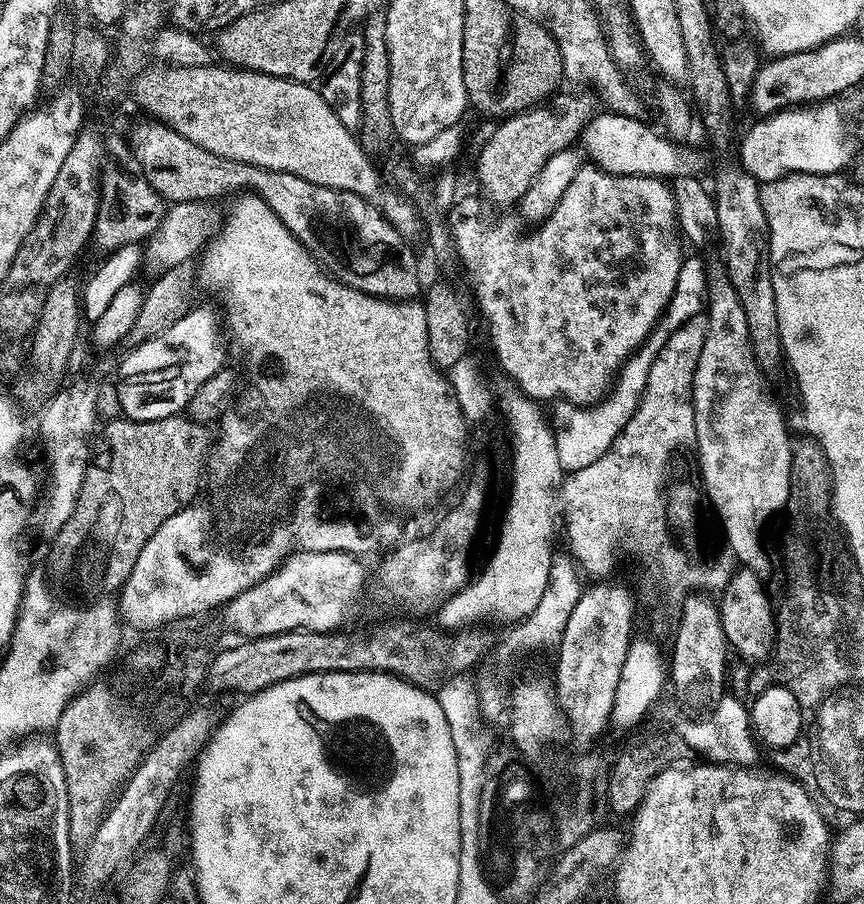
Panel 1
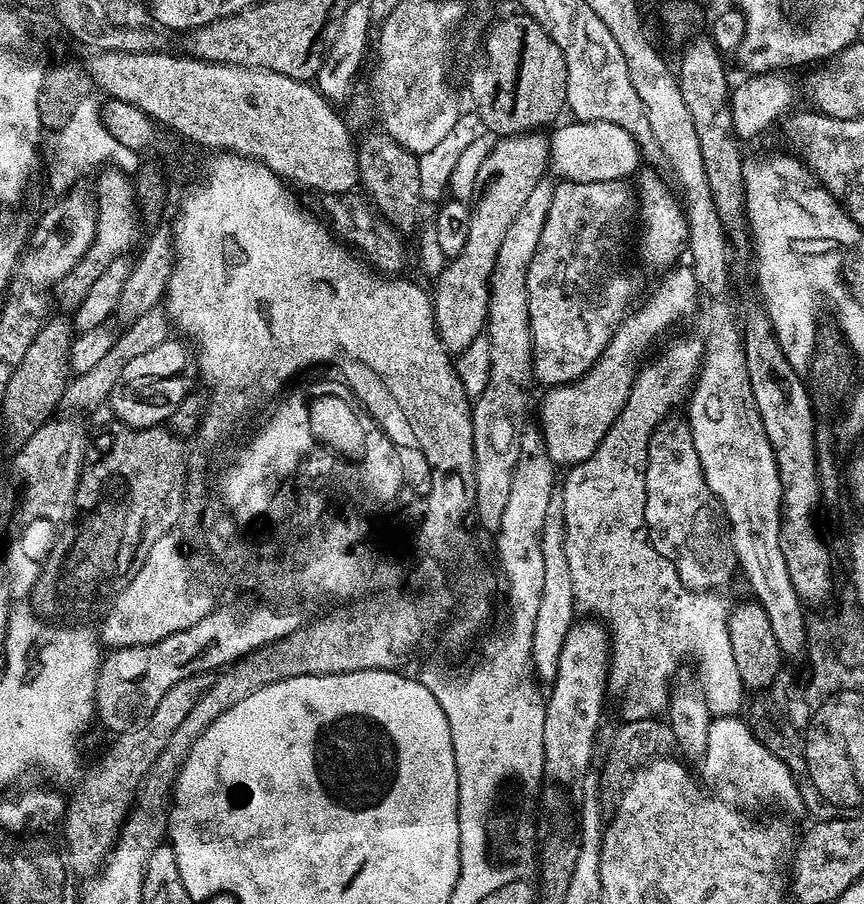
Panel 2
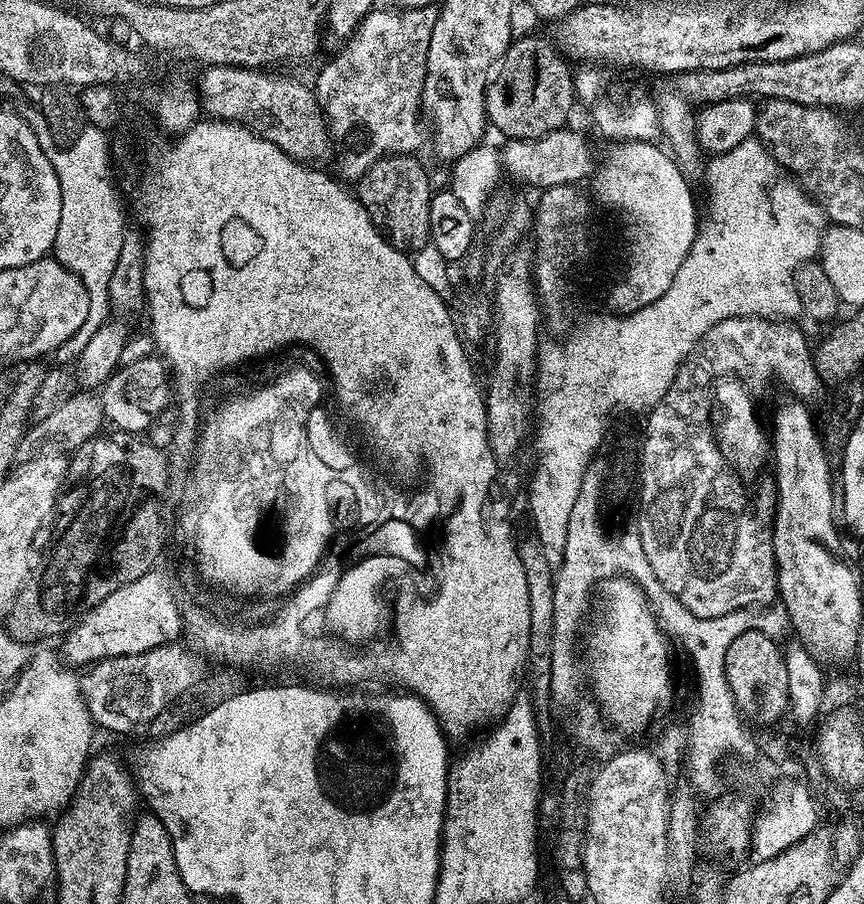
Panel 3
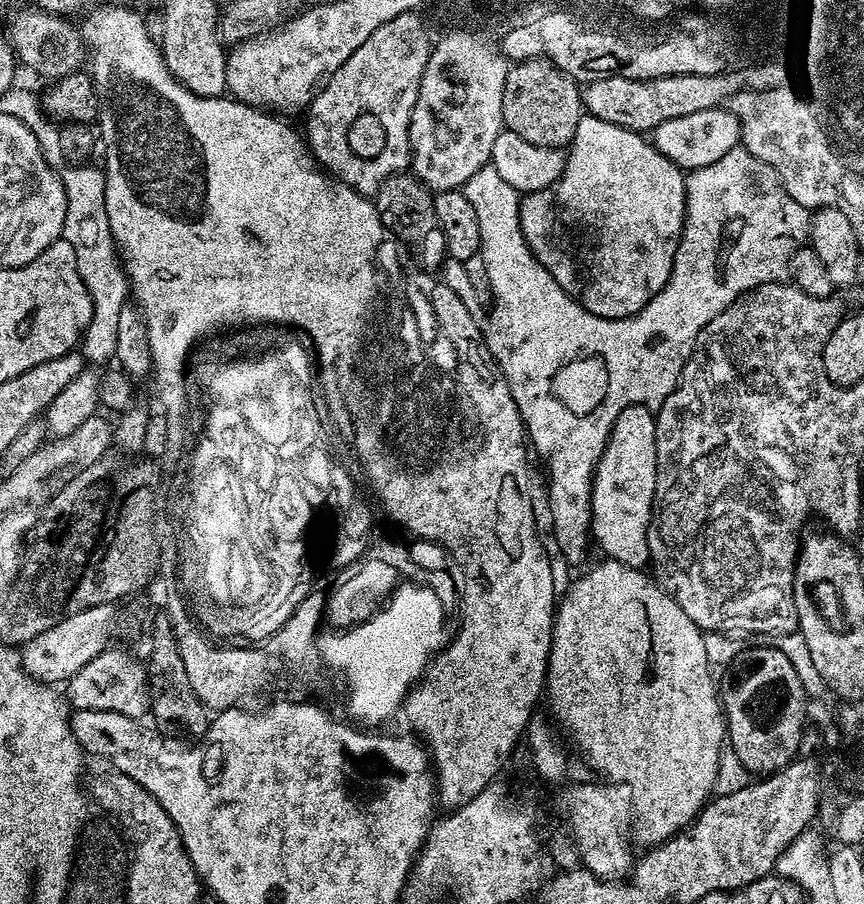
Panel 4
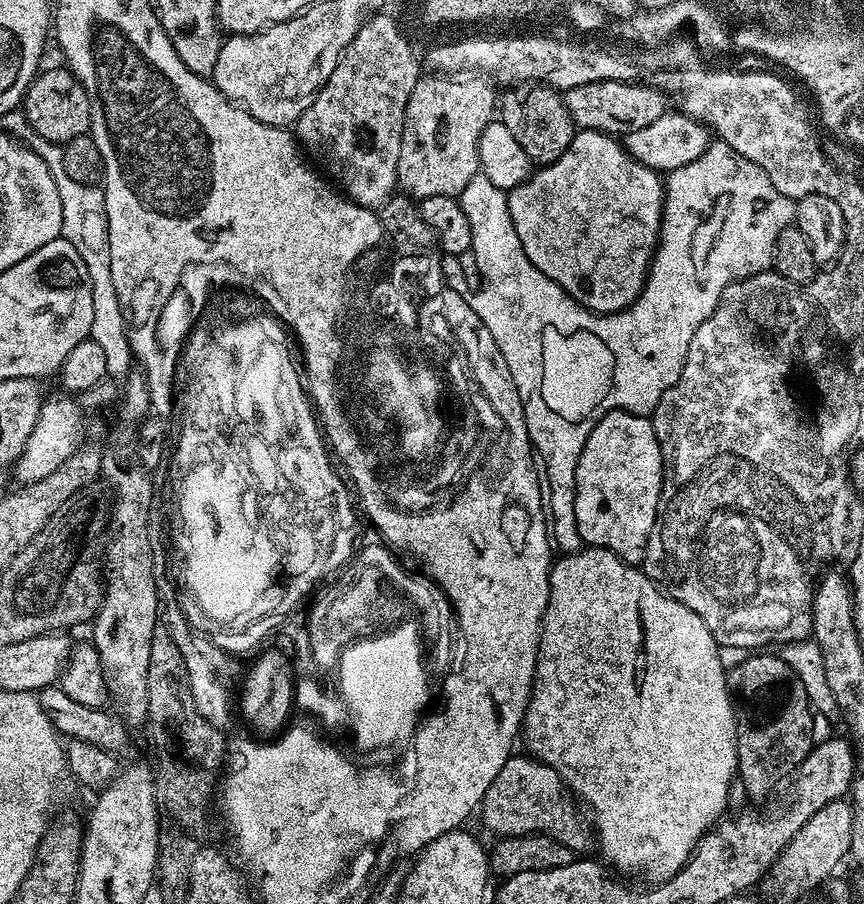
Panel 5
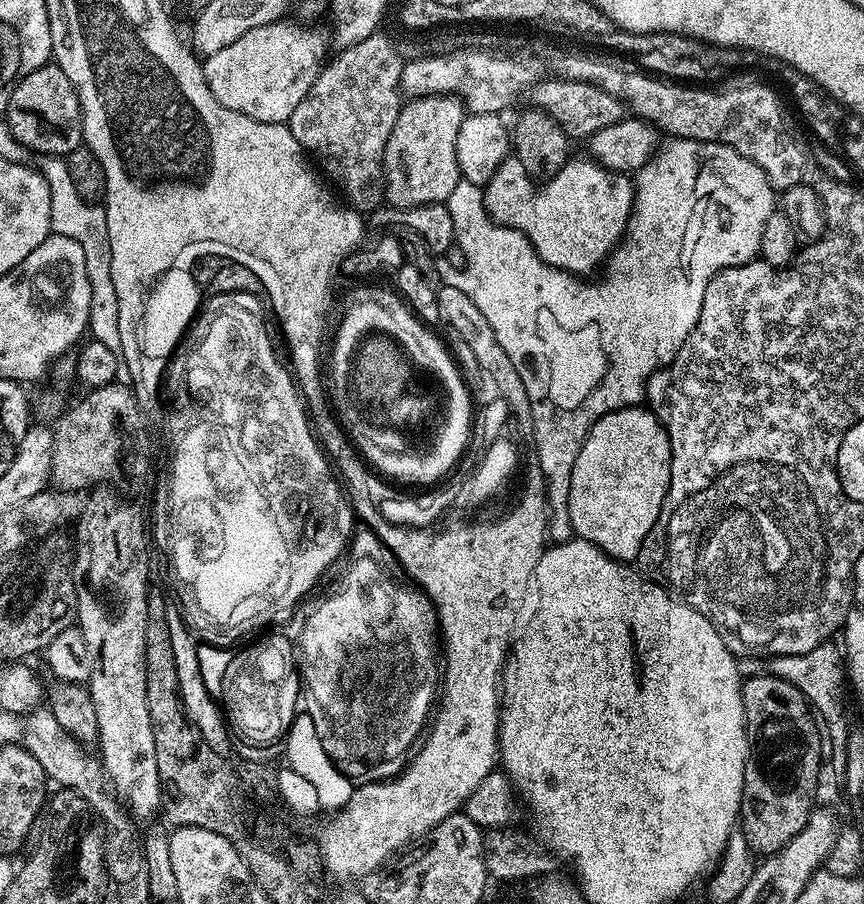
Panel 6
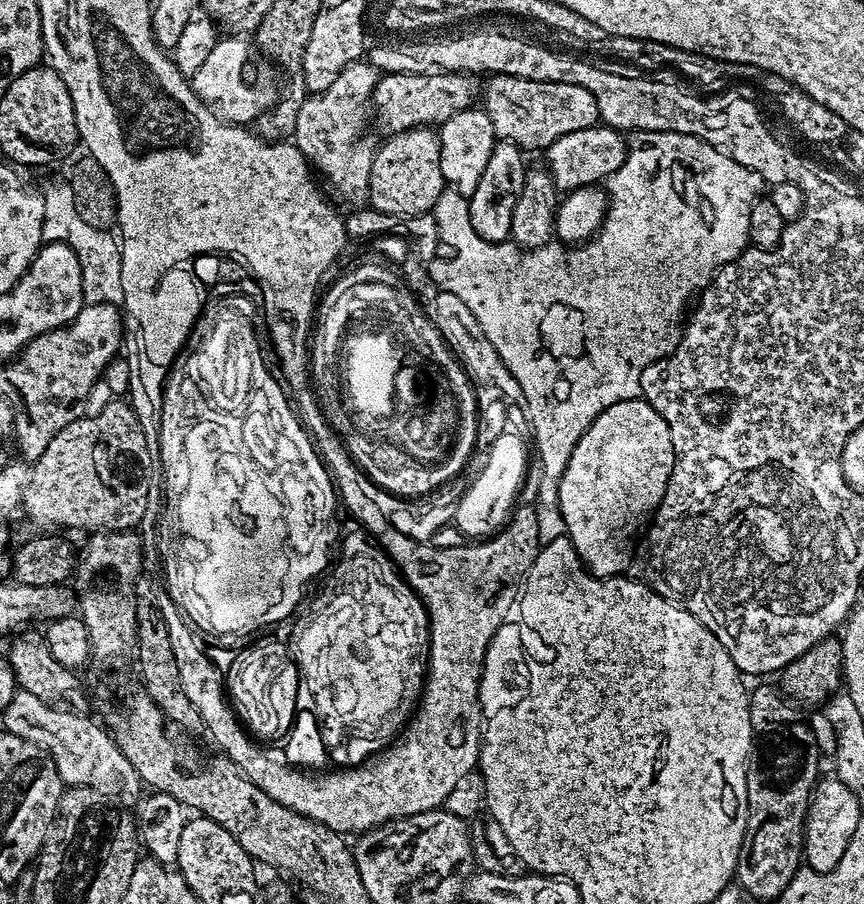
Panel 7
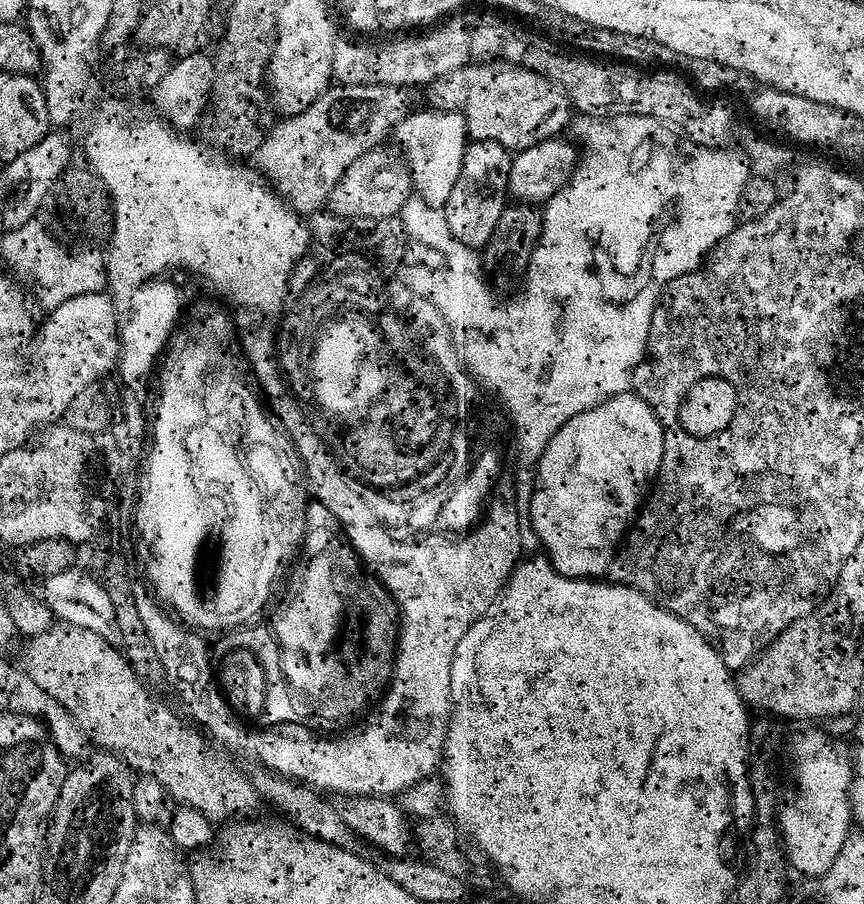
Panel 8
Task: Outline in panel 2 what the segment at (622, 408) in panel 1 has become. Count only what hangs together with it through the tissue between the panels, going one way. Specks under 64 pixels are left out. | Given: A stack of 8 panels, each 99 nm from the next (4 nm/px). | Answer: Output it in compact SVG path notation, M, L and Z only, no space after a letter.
M673 266L663 273L660 285L648 296L648 301L636 312L636 317L626 318L612 333L612 340L587 374L570 384L552 386L547 389L540 404L538 429L544 437L545 450L556 466L580 464L606 438L606 430L618 418L632 389L640 356L632 348L644 348L655 336L660 336L671 324L684 320L698 308L700 287L691 267Z

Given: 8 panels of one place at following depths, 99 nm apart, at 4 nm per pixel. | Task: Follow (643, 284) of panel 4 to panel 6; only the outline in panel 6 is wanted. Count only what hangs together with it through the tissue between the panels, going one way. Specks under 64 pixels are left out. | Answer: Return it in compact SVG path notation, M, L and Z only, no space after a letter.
M509 154L482 189L494 224L520 231L531 251L550 266L588 278L621 246L636 190L625 173L611 172L591 158L583 159L569 159L556 176L539 184Z

